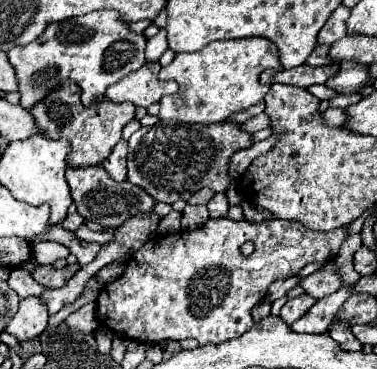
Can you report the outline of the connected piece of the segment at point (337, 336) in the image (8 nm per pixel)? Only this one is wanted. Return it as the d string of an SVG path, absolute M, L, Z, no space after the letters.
M335 322L333 328L329 330L329 336L343 346L343 350L361 350L361 342L357 342L357 338L351 332L351 324L349 322Z

